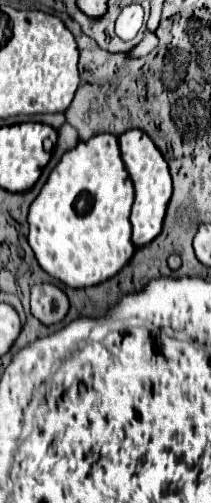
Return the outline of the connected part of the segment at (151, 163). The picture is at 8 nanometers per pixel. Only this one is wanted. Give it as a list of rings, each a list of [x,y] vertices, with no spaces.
[[[130,129],[118,137],[120,141],[120,151],[122,151],[122,161],[126,165],[126,171],[134,183],[134,205],[132,205],[132,243],[134,247],[144,247],[152,239],[156,239],[162,231],[162,221],[166,215],[166,205],[172,195],[172,179],[168,173],[168,163],[164,161],[160,149],[152,143],[152,139],[140,131],[140,129]]]

